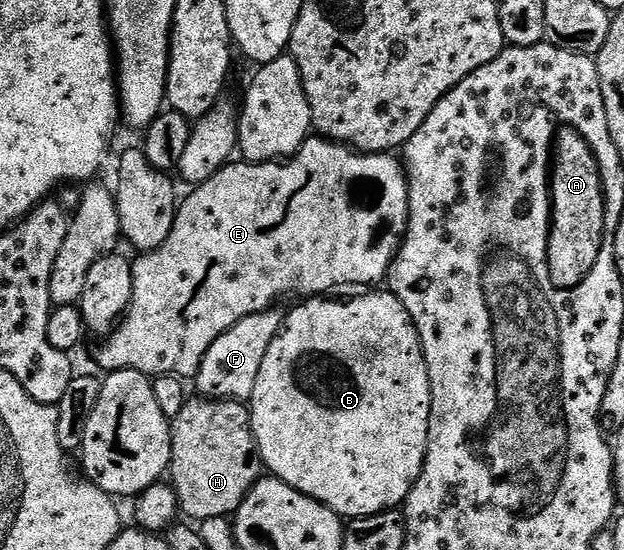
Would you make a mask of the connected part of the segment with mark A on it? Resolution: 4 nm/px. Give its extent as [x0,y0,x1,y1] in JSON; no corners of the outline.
[548,126,607,290]

